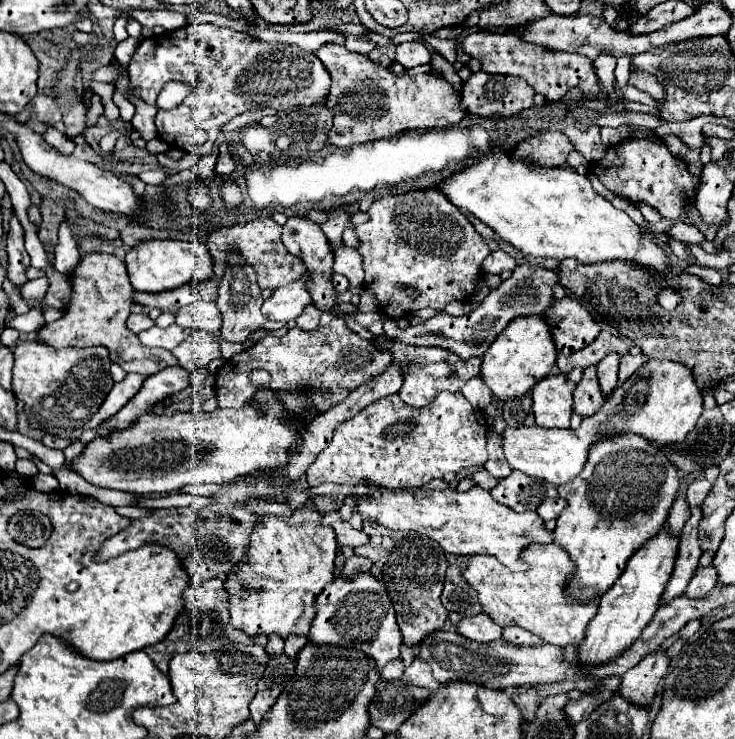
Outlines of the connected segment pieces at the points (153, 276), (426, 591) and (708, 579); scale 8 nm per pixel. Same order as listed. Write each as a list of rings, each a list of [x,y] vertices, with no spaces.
[[[142,241],[126,253],[126,269],[132,287],[142,293],[164,293],[196,279],[214,279],[214,263],[208,247],[198,241]]]
[[[364,521],[362,531],[370,537],[370,543],[354,549],[354,553],[374,563],[370,571],[376,579],[380,579],[392,599],[404,643],[414,647],[428,633],[442,629],[448,619],[448,611],[440,603],[442,583],[448,569],[446,553],[434,539],[428,539],[416,531],[392,531],[372,521]]]
[[[712,565],[710,567],[704,567],[704,569],[698,569],[698,573],[692,577],[692,581],[688,583],[688,589],[686,589],[686,597],[688,599],[702,599],[704,595],[708,595],[708,591],[712,591],[712,587],[716,585],[716,571],[712,571]]]

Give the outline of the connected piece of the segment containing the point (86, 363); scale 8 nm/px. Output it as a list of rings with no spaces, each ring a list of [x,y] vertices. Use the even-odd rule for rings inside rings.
[[[26,341],[14,347],[14,359],[16,363],[12,369],[12,389],[16,397],[24,401],[30,425],[42,433],[58,437],[78,435],[114,385],[110,377],[110,357],[106,347],[56,349],[40,341]],[[54,395],[56,401],[44,401]]]

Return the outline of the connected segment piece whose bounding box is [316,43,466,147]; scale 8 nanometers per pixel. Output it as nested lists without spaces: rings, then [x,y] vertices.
[[[326,43],[316,51],[332,77],[332,87],[326,97],[326,107],[334,115],[328,141],[336,147],[350,147],[366,141],[394,137],[400,131],[434,129],[458,125],[466,115],[460,109],[456,89],[434,75],[392,75],[384,65],[374,63],[368,55],[352,53],[344,45]]]

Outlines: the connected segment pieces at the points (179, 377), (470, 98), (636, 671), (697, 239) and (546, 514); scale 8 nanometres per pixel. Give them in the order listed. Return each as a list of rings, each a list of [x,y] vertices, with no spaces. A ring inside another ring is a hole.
[[[168,365],[156,375],[148,375],[142,389],[138,391],[132,401],[128,401],[126,407],[122,407],[108,423],[108,427],[100,429],[100,435],[108,435],[114,429],[124,429],[130,427],[140,415],[150,413],[152,407],[160,401],[164,401],[168,395],[182,391],[184,387],[190,385],[192,371],[188,371],[184,365]]]
[[[484,71],[474,73],[462,89],[462,103],[468,113],[482,115],[482,117],[512,117],[520,111],[534,105],[534,89],[520,77],[512,75],[490,75]]]
[[[664,651],[648,655],[648,659],[642,659],[636,667],[628,669],[622,675],[618,695],[636,707],[650,709],[658,683],[666,675],[666,669],[668,669],[668,659]]]
[[[676,223],[676,225],[672,225],[672,227],[668,229],[668,233],[670,233],[672,237],[676,237],[678,241],[688,243],[688,245],[700,245],[700,243],[706,241],[704,233],[702,233],[698,227],[686,225],[686,223]]]
[[[556,497],[556,499],[546,499],[536,511],[538,511],[538,515],[540,515],[544,521],[550,521],[550,519],[558,519],[566,505],[568,505],[566,499]]]

